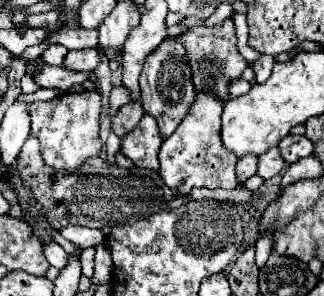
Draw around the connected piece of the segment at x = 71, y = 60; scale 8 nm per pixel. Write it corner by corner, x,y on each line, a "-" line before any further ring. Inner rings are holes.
83,48
83,50
69,50
65,56
63,66
77,70
77,72
93,72
101,62
103,52
97,48

